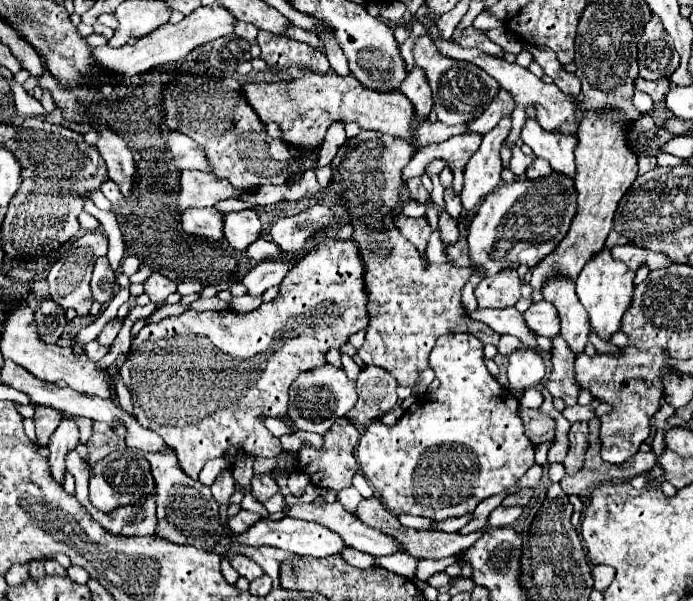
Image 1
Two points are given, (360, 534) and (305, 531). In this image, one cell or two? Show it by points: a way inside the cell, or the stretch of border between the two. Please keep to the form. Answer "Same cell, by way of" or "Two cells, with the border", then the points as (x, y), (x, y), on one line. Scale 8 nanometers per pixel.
Two cells, with the border (286, 516), (323, 524), (326, 528), (337, 532), (342, 537), (342, 540), (344, 540), (346, 546)

